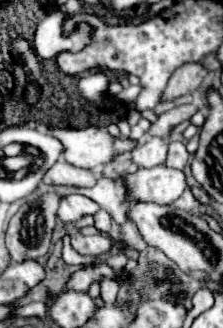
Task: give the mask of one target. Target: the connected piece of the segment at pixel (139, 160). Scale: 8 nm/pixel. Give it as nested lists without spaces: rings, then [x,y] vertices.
[[[148,138],[132,150],[132,162],[138,168],[154,168],[166,160],[168,144],[162,138]]]

